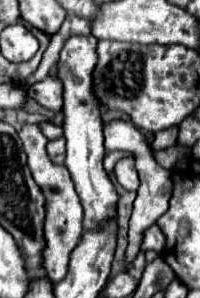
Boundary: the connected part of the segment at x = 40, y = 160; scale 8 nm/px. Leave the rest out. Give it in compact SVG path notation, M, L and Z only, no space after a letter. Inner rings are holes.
M26 124L22 126L22 130L18 132L20 140L22 140L22 148L28 156L28 168L32 172L32 178L36 180L36 184L42 188L44 196L46 196L46 224L44 224L44 238L46 238L46 250L44 250L44 266L50 274L52 282L60 282L64 280L66 272L68 272L68 260L70 260L70 252L78 246L80 238L82 238L82 204L80 198L74 190L74 182L70 178L70 172L66 170L66 166L58 166L54 162L50 162L48 154L46 154L46 136L42 134L38 124Z

